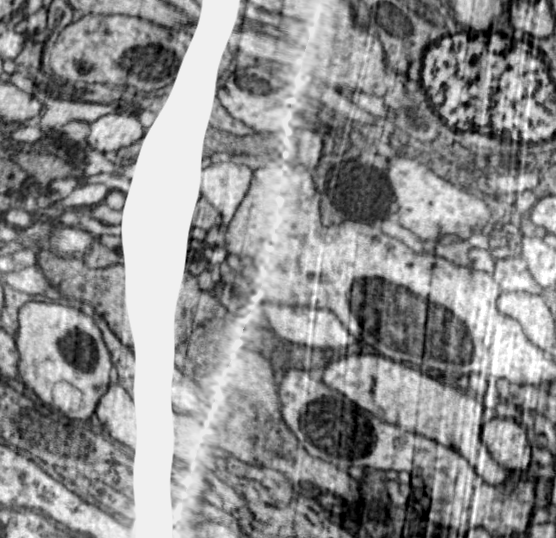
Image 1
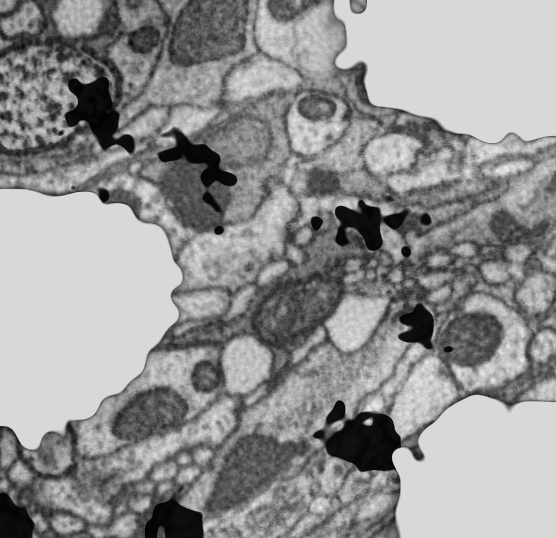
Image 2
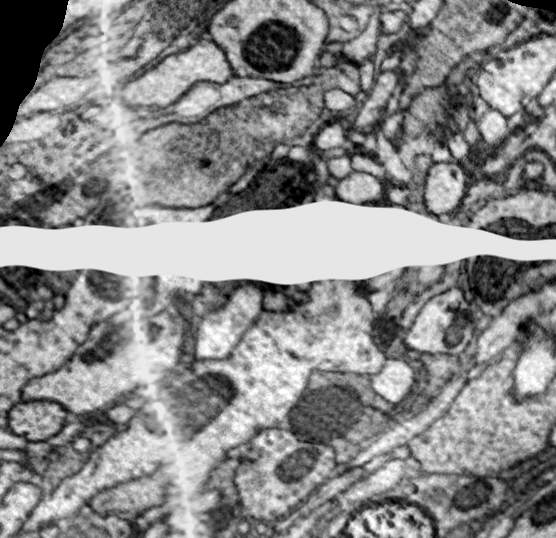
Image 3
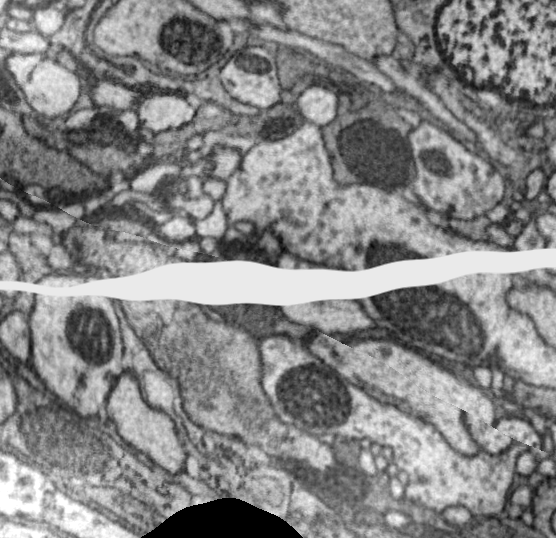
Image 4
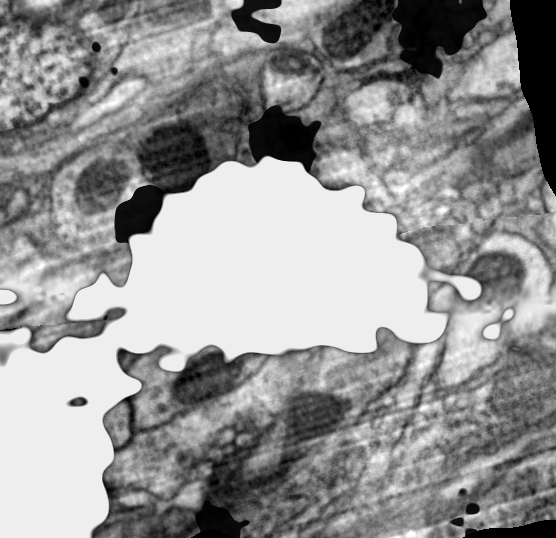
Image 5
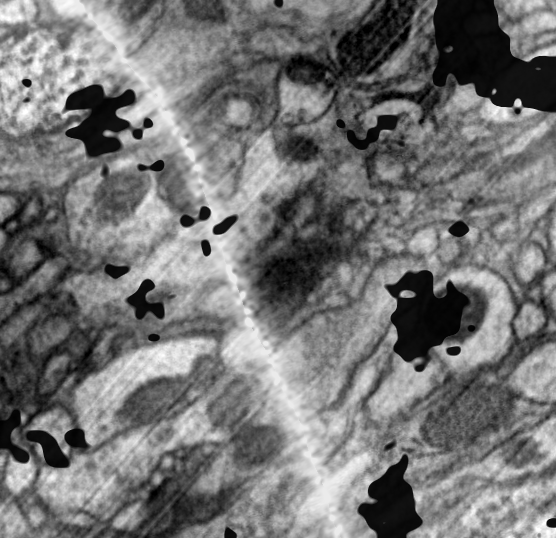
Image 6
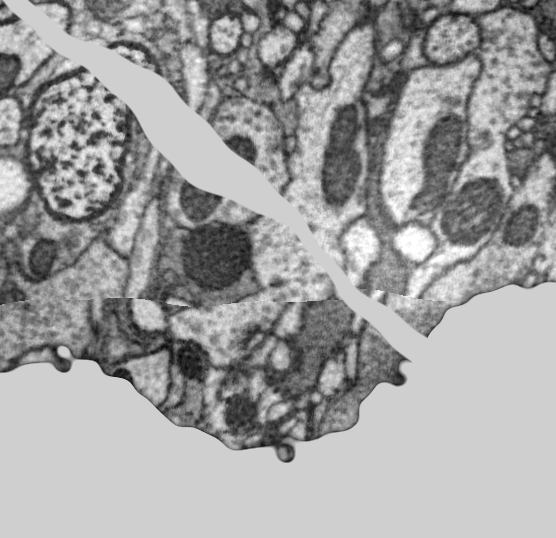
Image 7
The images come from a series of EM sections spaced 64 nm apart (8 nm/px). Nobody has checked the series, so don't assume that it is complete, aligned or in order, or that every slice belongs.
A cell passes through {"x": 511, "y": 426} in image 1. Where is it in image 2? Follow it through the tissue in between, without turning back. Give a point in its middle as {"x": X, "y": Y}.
{"x": 49, "y": 448}

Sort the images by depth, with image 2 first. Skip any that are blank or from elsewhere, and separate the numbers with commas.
2, 5, 6, 7, 3, 4, 1

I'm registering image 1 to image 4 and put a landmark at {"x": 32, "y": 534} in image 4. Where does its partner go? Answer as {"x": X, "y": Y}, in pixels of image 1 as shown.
{"x": 24, "y": 519}

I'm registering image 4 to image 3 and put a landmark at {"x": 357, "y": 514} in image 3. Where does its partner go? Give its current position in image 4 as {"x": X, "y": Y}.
{"x": 472, "y": 82}

